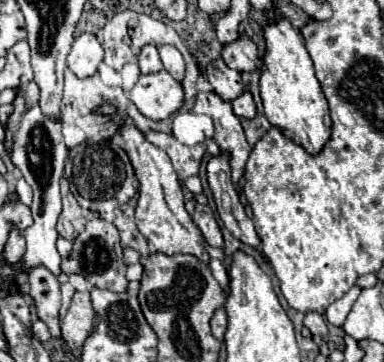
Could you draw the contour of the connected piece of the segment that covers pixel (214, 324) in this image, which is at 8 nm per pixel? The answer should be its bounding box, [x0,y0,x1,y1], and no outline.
[211,307,227,339]

